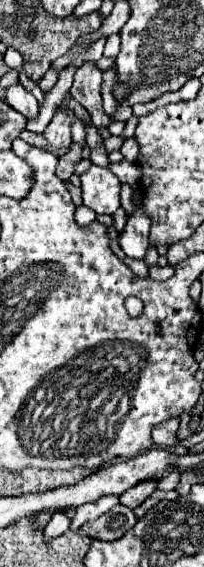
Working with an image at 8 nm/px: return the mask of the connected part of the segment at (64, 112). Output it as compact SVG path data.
M59 109L51 123L47 125L43 137L55 145L55 147L67 147L71 145L71 125L73 125L73 119L75 119L75 113L69 111L69 109Z

